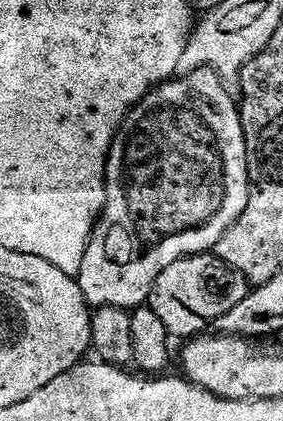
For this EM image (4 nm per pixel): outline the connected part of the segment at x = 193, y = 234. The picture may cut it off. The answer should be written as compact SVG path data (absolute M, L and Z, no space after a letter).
M198 68L195 72L179 75L177 78L171 78L159 84L158 87L152 88L148 95L146 95L135 108L131 108L130 112L126 115L126 120L122 124L122 127L118 129L118 136L112 142L110 153L108 154L108 162L106 163L106 205L104 206L102 215L98 218L98 223L94 226L94 232L90 236L90 245L86 247L84 262L80 266L76 277L80 290L86 299L86 303L90 305L91 309L125 308L127 310L133 310L143 307L143 305L149 301L150 291L156 282L156 278L160 278L160 274L164 274L164 270L168 266L172 266L172 262L180 262L189 256L200 256L209 253L216 246L216 242L220 242L220 238L224 238L224 230L228 230L228 226L232 226L236 222L236 218L240 218L240 214L244 214L244 206L248 206L248 198L250 197L250 167L246 161L246 139L244 138L244 130L242 129L242 113L239 105L236 103L235 97L233 100L230 96L233 96L231 89L227 88L226 81L223 80L221 76L218 76L210 68Z

